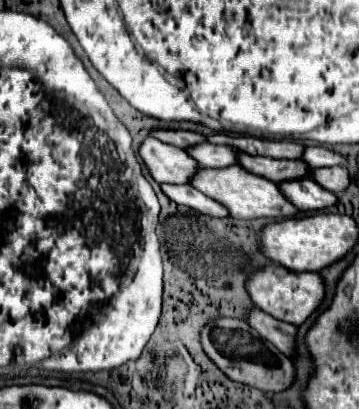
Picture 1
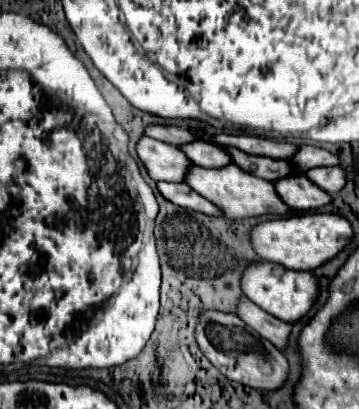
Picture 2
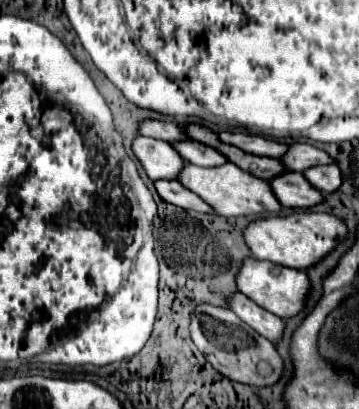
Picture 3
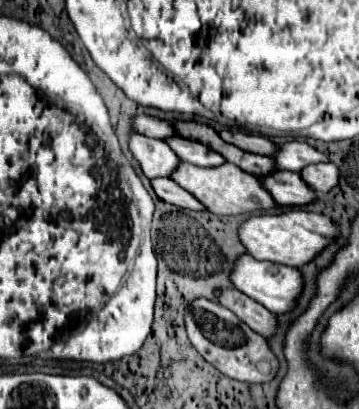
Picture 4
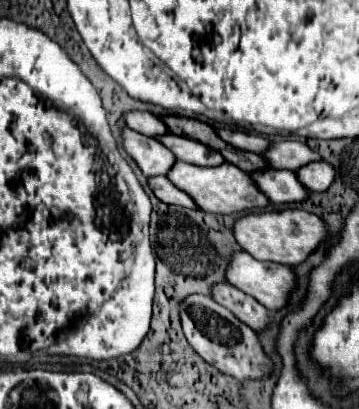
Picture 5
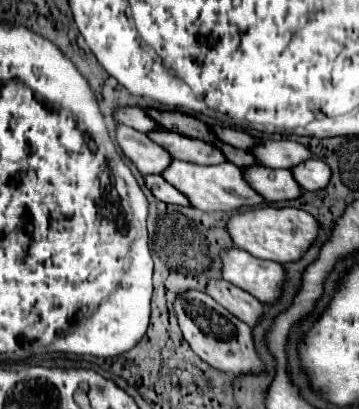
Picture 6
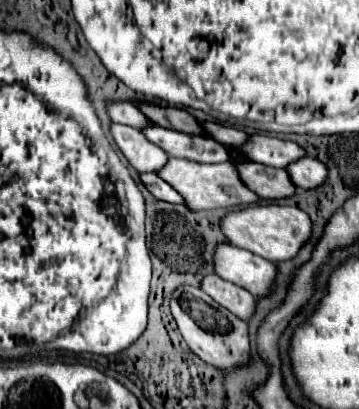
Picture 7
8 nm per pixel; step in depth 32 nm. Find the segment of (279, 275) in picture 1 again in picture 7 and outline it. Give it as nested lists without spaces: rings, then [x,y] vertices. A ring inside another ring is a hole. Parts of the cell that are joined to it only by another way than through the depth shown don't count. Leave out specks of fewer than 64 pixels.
[[[226,242],[216,244],[214,270],[220,278],[246,288],[254,296],[266,296],[276,274],[272,262]]]

